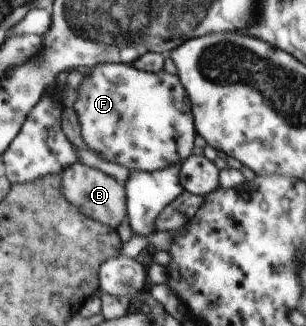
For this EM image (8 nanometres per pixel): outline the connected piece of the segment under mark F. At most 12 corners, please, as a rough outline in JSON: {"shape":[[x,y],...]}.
{"shape":[[99,63],[74,109],[87,147],[152,173],[192,153],[176,74]]}

